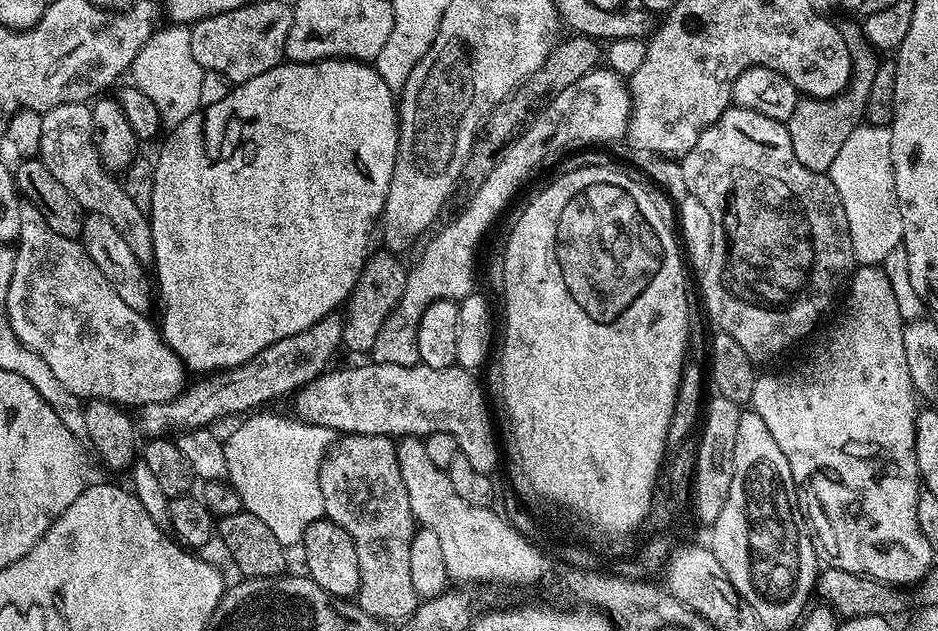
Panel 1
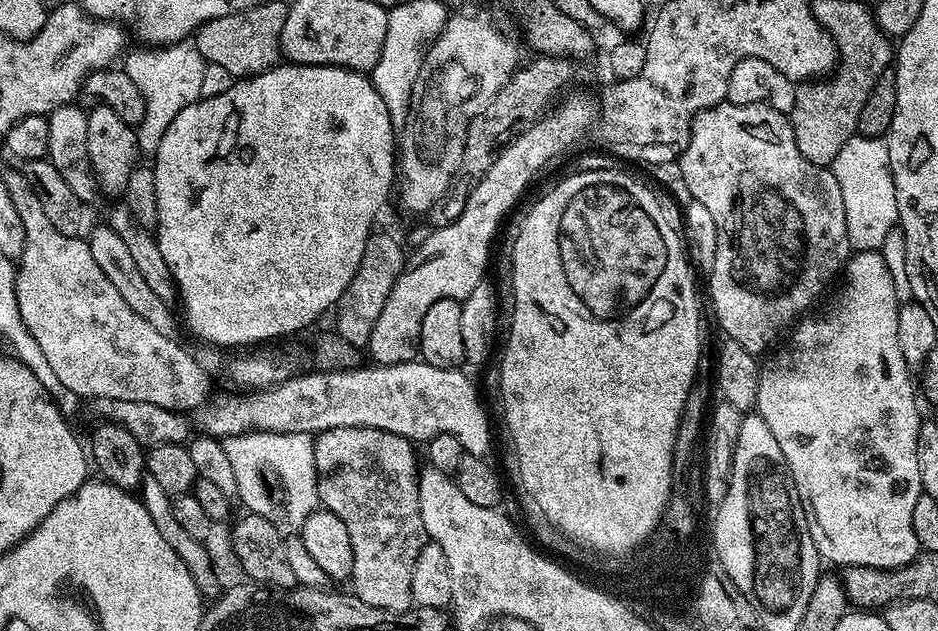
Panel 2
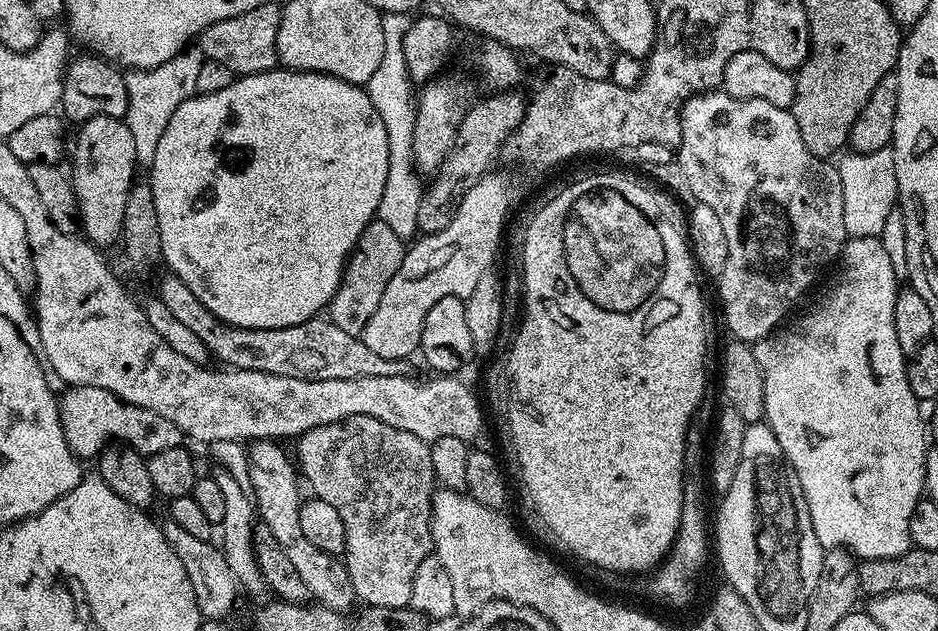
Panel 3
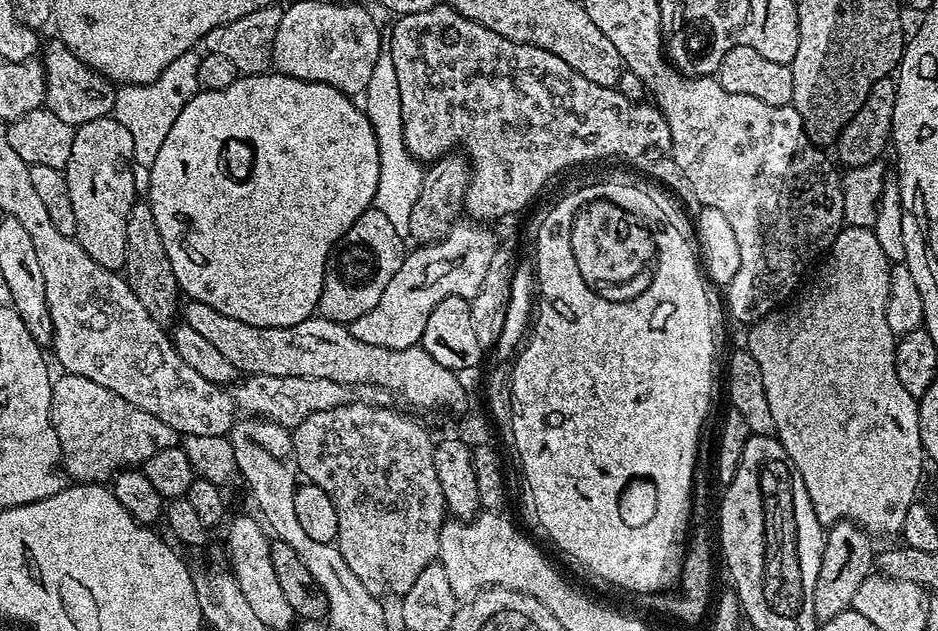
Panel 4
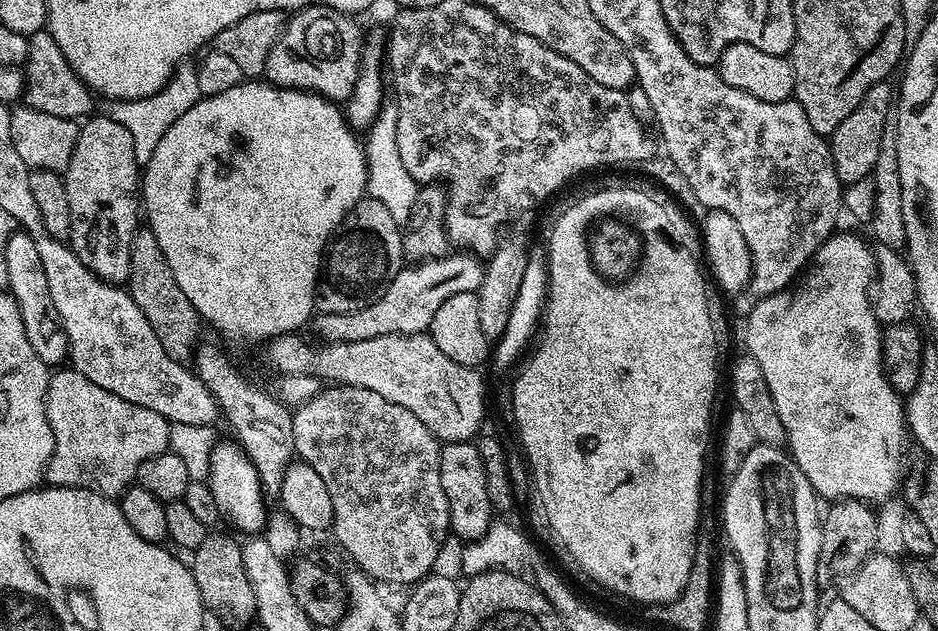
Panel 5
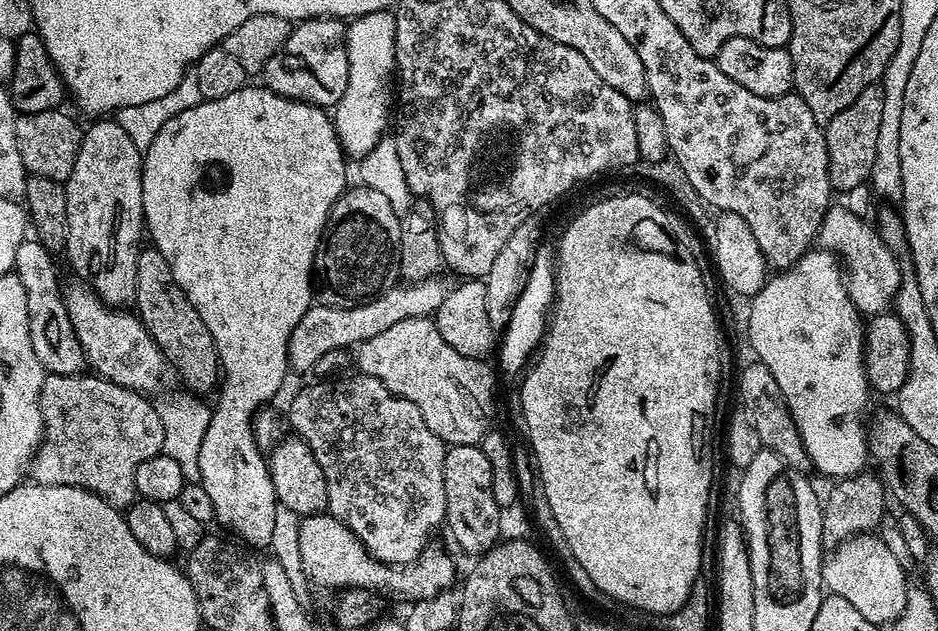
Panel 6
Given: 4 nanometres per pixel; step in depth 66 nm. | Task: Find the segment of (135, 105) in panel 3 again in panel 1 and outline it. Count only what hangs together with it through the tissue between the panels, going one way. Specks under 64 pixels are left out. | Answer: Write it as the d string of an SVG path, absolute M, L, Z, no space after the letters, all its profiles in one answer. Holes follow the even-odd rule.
M170 24L168 28L162 30L157 29L153 33L151 39L144 44L142 50L135 56L130 69L130 77L132 76L133 85L142 90L146 94L146 98L150 98L150 102L165 119L172 119L172 122L185 120L190 114L199 111L201 107L202 78L205 70L200 63L194 59L193 51L190 47L191 29L187 25Z

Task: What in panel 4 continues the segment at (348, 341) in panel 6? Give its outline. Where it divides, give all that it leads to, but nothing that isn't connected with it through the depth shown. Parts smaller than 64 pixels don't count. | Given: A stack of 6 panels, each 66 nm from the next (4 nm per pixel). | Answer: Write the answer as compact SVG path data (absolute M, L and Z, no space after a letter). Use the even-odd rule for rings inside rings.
M457 223L444 240L413 247L413 252L411 249L405 255L402 266L398 266L398 274L390 278L378 306L362 314L362 318L350 325L358 342L370 342L370 346L386 346L390 350L415 348L422 338L422 330L426 330L430 313L434 311L434 306L438 306L438 302L442 302L442 298L471 298L478 294L478 290L482 290L498 237L491 227L483 223L464 223Z

